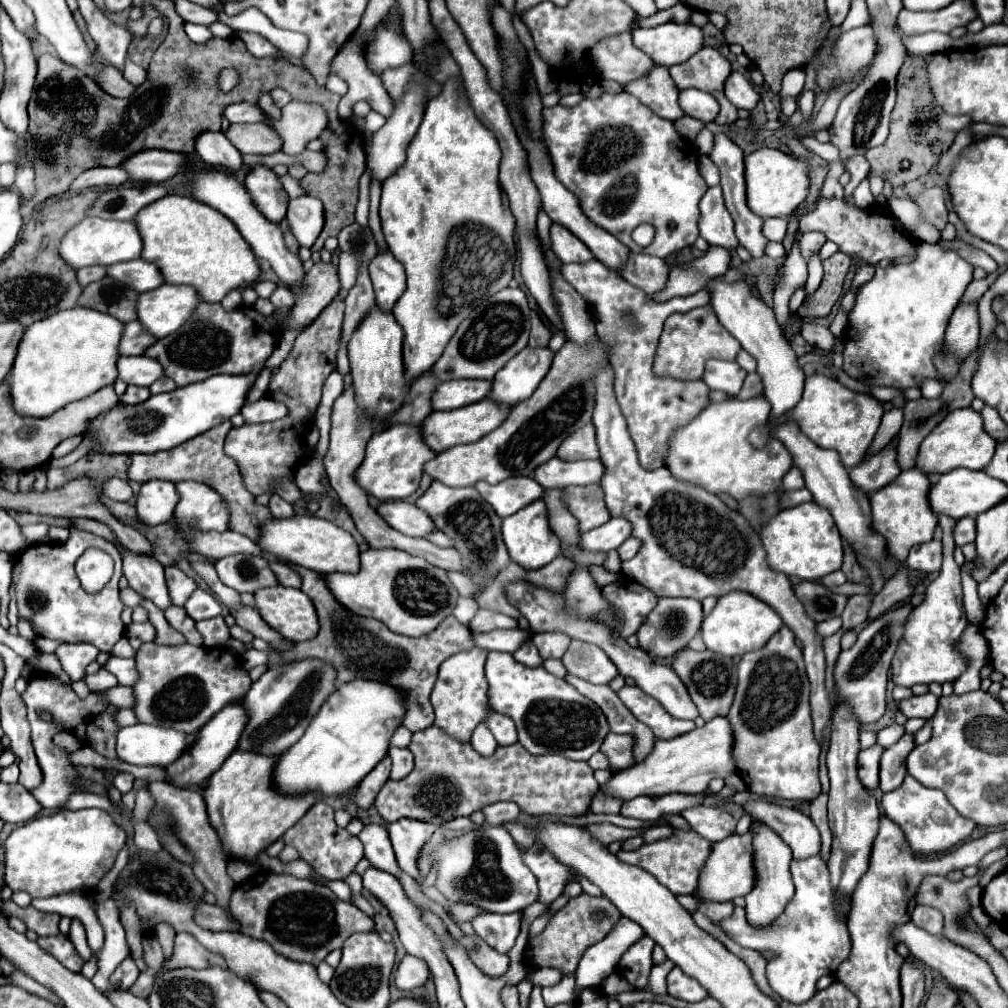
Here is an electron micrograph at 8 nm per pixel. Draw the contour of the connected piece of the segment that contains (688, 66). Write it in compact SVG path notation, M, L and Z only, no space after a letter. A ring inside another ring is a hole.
M701 48L687 62L671 66L669 72L679 90L697 88L717 98L721 106L721 112L715 120L717 124L733 124L739 118L738 109L723 94L723 84L731 72L731 64L717 48Z

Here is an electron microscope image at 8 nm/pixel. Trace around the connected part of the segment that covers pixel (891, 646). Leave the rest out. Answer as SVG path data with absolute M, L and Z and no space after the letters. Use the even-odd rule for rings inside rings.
M901 606L897 610L889 610L881 618L867 622L863 630L859 632L857 642L849 648L843 650L835 662L835 686L839 692L841 702L851 706L853 716L857 718L859 724L873 724L885 714L885 692L887 692L887 676L889 676L889 666L891 658L895 654L895 648L901 640L903 626L907 616L911 614L911 606Z

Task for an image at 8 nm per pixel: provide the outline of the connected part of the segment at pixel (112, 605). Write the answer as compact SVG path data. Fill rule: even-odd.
M71 530L71 536L65 544L31 544L23 556L19 558L21 576L17 582L17 606L19 616L31 620L33 630L45 638L61 640L61 642L87 642L99 648L101 652L111 654L115 642L125 634L125 624L121 620L121 612L125 604L119 598L119 578L121 570L121 554L117 548L91 532ZM87 548L99 548L107 552L115 560L115 574L111 582L99 594L87 594L79 578L75 574L75 562Z

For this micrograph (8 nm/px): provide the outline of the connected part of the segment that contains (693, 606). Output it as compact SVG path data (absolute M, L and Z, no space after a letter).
M659 598L657 606L649 612L641 628L637 630L639 646L655 656L655 658L673 658L675 652L681 652L687 648L689 640L699 632L703 620L701 602L693 598Z

